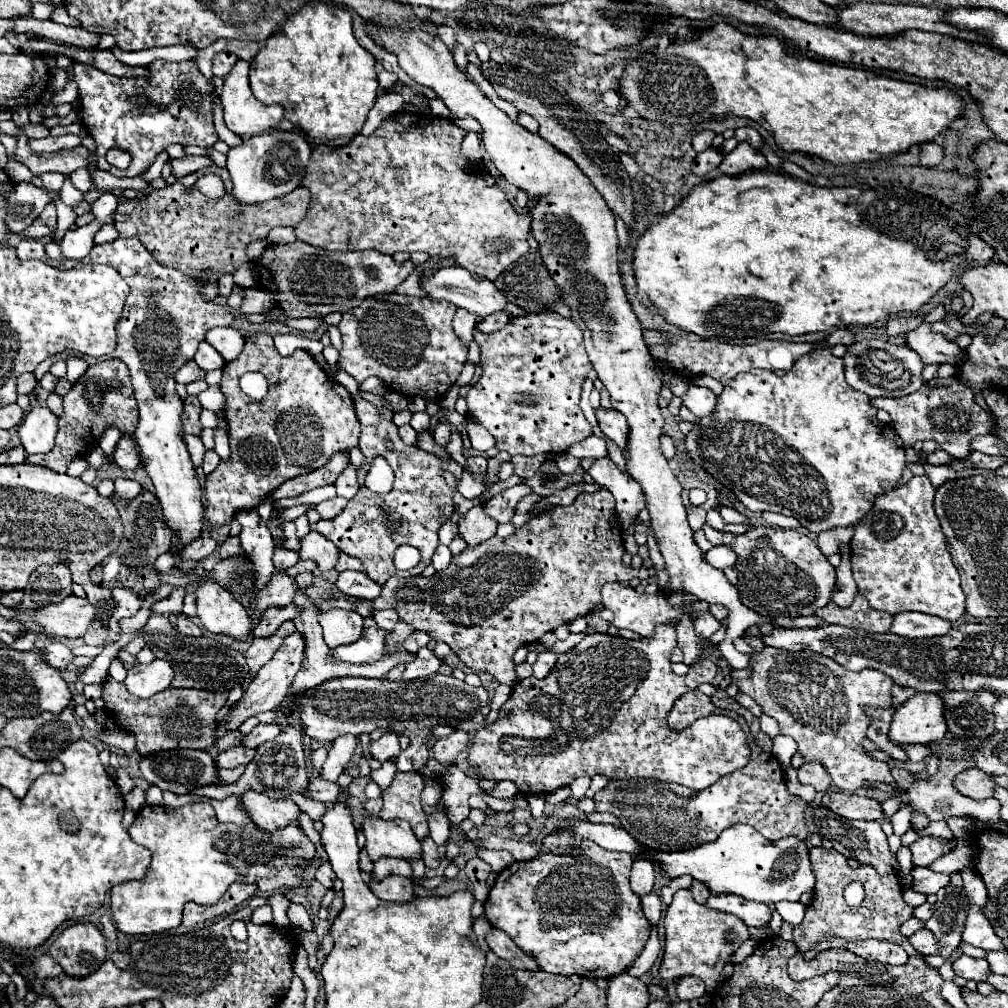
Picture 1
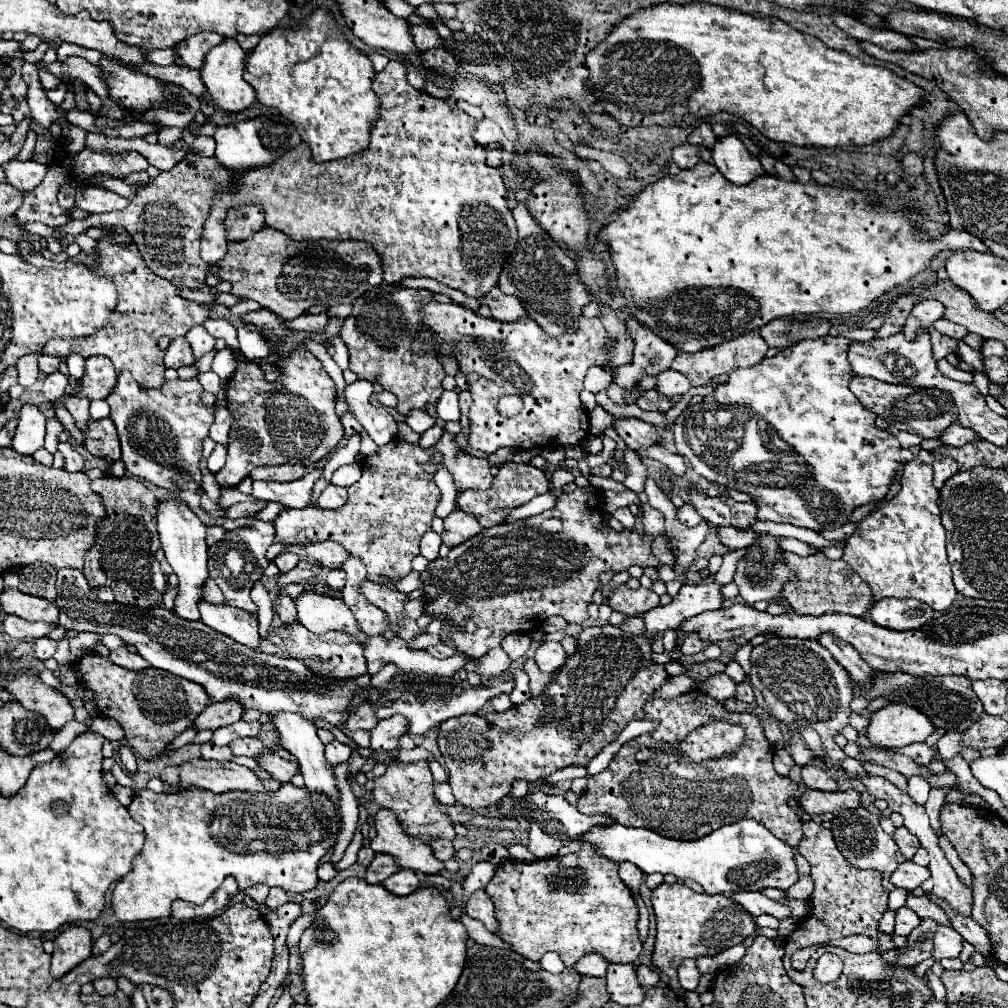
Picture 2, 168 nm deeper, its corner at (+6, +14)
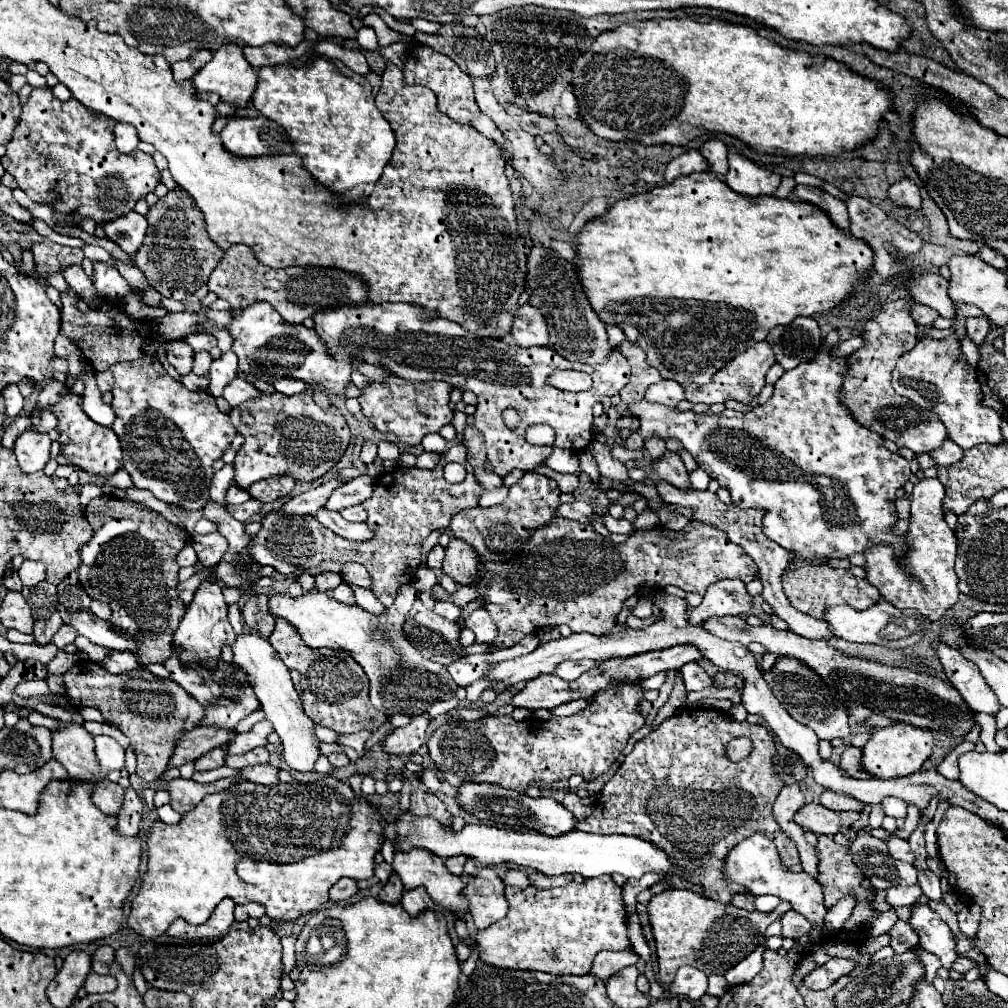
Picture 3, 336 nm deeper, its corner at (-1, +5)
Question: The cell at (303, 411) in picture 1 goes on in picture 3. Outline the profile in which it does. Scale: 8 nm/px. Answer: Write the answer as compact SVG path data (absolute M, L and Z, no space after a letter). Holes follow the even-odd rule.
M310 390L296 396L278 392L272 396L262 394L260 398L234 408L230 418L244 436L244 444L234 460L234 480L244 490L254 482L272 476L292 476L294 480L312 482L336 466L350 442L350 430L340 410L334 406L332 410L320 410L312 400ZM244 410L254 416L254 426L244 426L240 422L240 412Z

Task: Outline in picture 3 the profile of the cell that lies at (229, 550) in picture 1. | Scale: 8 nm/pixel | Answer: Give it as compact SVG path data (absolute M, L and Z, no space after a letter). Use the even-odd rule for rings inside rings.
M212 532L212 534L206 534L206 536L192 536L190 542L192 542L192 546L198 554L198 562L206 568L216 566L228 550L226 538L222 538L218 532Z

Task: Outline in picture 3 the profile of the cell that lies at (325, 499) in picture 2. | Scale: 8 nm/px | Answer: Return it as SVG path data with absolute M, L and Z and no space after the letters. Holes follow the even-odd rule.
M362 506L346 508L346 510L342 510L340 514L342 514L342 518L346 518L346 520L350 520L350 522L366 522L366 518L368 518L368 514L366 514L366 510L364 510Z

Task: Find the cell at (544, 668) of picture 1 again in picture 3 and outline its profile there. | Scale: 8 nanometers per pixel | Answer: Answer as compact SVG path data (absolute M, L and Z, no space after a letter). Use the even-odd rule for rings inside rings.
M568 660L568 662L562 662L556 668L556 676L564 678L564 680L576 680L576 678L580 678L584 672L588 672L592 668L596 668L596 662L592 662L592 660L584 660L584 662Z

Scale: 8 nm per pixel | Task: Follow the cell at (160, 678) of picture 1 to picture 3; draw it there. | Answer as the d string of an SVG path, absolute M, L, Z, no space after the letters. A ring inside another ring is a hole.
M110 650L110 654L104 658L104 662L100 662L100 666L104 666L112 674L124 674L134 668L140 668L132 652L120 652L120 650Z

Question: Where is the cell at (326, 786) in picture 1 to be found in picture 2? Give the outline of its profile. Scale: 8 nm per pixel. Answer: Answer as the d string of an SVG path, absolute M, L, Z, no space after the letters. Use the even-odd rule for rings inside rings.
M263 755L263 757L257 757L259 765L269 771L273 775L273 779L277 781L293 781L293 777L299 773L299 765L295 761L289 761L289 759L283 759L279 755Z

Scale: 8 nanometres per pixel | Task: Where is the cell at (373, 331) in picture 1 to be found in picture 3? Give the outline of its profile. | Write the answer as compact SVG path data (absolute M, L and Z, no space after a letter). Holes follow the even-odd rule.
M390 378L382 384L372 382L368 388L362 390L360 404L364 416L372 422L372 426L382 434L394 434L398 442L406 446L418 446L426 434L440 432L446 426L454 412L450 408L450 386L444 382L418 382L412 384L404 378Z

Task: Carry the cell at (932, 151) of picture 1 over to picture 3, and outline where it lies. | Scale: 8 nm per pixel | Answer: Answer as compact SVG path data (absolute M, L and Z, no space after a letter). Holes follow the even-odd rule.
M908 178L896 182L888 190L888 198L900 206L900 208L910 208L910 210L920 210L920 190L914 182Z

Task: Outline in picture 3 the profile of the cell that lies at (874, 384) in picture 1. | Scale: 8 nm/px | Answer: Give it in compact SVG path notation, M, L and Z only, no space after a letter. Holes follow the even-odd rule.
M956 332L946 336L944 340L918 340L914 350L898 360L898 366L892 372L892 386L900 396L916 402L924 410L934 412L946 426L948 440L956 442L962 450L968 450L970 446L982 442L1000 444L1002 418L992 408L986 408L980 402L982 390L976 380L976 370L964 360L964 356L960 356L956 344L960 344Z

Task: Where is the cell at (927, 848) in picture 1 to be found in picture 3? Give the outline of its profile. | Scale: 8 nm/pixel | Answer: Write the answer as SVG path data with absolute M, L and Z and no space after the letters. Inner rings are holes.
M892 834L886 844L888 844L888 854L892 854L892 858L902 860L902 862L910 862L910 864L914 862L914 854L912 854L910 844L906 840Z

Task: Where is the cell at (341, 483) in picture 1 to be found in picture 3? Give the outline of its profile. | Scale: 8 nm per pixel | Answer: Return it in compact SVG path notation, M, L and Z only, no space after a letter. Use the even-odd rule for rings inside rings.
M358 476L354 480L350 480L348 484L340 486L338 490L334 490L334 494L328 498L326 502L326 510L330 512L340 512L348 506L356 506L362 504L364 500L368 500L372 496L372 490L376 486L376 480L370 476Z

